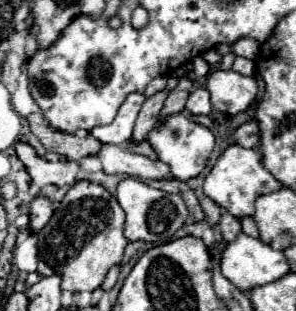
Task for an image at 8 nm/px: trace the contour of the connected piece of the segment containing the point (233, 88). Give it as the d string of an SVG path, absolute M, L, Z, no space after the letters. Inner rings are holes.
M221 69L209 73L207 89L211 93L213 107L229 115L247 111L257 101L259 91L255 77L243 77L235 71L221 71Z

